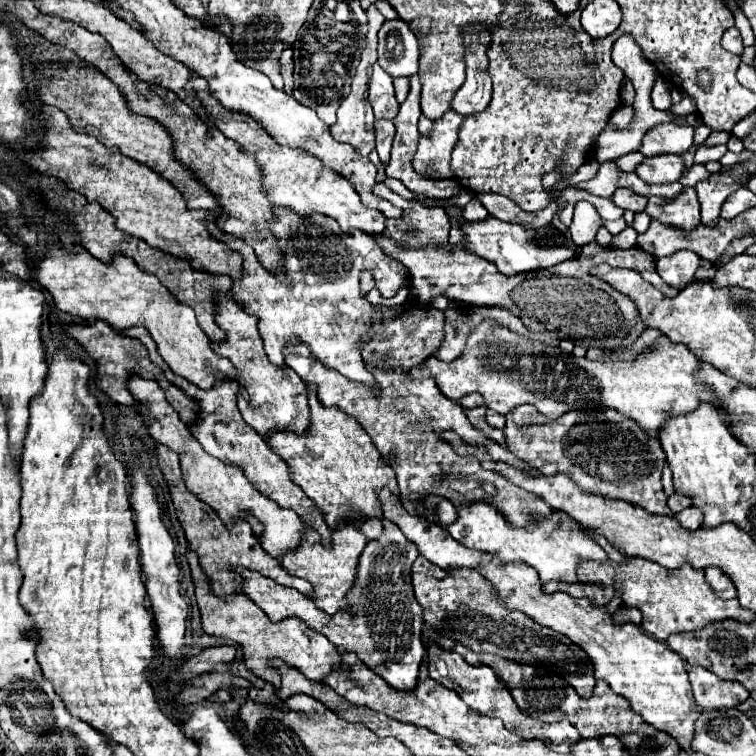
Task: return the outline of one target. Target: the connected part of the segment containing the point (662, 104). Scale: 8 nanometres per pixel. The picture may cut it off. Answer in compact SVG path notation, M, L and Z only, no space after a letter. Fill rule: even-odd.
M659 77L659 79L657 79L657 83L654 83L651 91L651 101L653 107L658 110L669 111L673 105L673 101L669 103L669 99L667 99L667 97L671 99L669 87L667 87L667 83Z

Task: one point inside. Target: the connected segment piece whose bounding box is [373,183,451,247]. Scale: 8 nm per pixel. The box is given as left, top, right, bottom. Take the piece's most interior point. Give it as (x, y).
(419, 225)

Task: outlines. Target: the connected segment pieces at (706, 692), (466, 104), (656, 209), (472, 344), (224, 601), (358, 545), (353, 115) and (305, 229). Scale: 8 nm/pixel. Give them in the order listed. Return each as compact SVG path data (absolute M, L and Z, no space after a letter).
M685 665L689 683L693 687L695 703L701 709L713 709L713 707L737 707L737 703L745 701L749 697L747 689L739 685L737 681L723 681L715 677L711 671L695 665Z
M477 45L477 65L473 65L473 77L467 77L465 85L455 93L451 109L457 113L477 113L483 111L491 101L491 79L485 71L485 57Z
M685 187L675 199L651 197L645 211L653 219L659 219L661 223L675 225L685 231L689 231L701 223L699 201L697 201L697 193L693 187Z
M483 321L471 329L465 349L457 359L445 363L435 357L427 357L427 361L413 367L409 371L409 375L417 377L417 379L433 377L437 381L441 393L451 401L459 401L463 395L479 391L485 399L485 405L499 415L507 415L517 405L529 403L533 407L537 407L537 411L543 413L545 417L555 419L571 409L583 409L589 403L595 403L595 405L607 405L607 407L617 409L619 413L635 419L643 431L657 435L667 417L691 413L703 401L719 405L719 401L717 401L715 393L711 393L711 389L695 383L693 373L697 371L697 365L699 365L699 359L685 345L671 343L671 341L667 341L667 337L659 337L649 349L645 349L631 361L619 361L619 359L591 361L591 359L577 359L571 353L563 353L559 347L551 347L551 345L533 341L529 337L517 335L517 333L509 331L507 327L497 325L493 321Z
M187 549L187 561L191 567L191 577L195 583L195 597L197 597L197 605L201 611L201 623L203 623L203 631L207 631L209 635L217 635L217 637L225 637L235 641L237 645L241 645L243 649L243 659L249 671L253 671L257 677L265 679L267 683L272 683L276 689L280 687L280 674L269 667L269 659L283 659L287 665L299 669L303 675L307 675L311 681L323 681L323 677L327 675L327 671L333 669L343 669L339 655L335 651L335 647L317 631L311 631L301 619L297 617L287 617L279 623L269 621L269 617L253 603L249 601L249 597L245 597L243 593L235 593L229 597L217 597L211 591L209 579L203 573L203 569L199 567L199 559L197 553L193 549Z
M337 525L337 529L331 535L331 545L325 547L319 539L319 535L315 533L315 529L307 527L301 535L301 543L295 551L285 553L283 557L279 557L279 563L283 565L283 569L289 575L307 579L313 585L313 593L311 599L315 601L315 605L319 609L323 609L325 613L337 613L341 609L347 609L347 599L345 593L347 589L351 589L351 581L355 581L355 563L359 559L359 553L363 551L367 539L363 537L363 533L359 529L355 529L353 525Z
M371 5L367 9L367 17L369 17L369 33L367 33L367 47L361 55L361 63L357 67L355 79L353 79L353 89L349 93L349 97L341 103L339 111L337 111L337 123L331 127L331 135L341 141L341 143L349 143L357 153L361 155L369 155L375 149L375 117L373 117L373 109L371 103L367 99L367 85L369 85L369 71L371 65L377 61L377 33L381 29L381 25L385 23L385 17L375 9L375 5Z
M273 207L273 211L275 211L275 217L277 217L277 223L271 225L271 233L279 239L279 253L285 259L285 265L283 265L285 279L283 281L279 281L271 271L267 271L261 265L261 261L255 257L255 253L249 245L237 245L237 239L233 235L227 235L225 231L221 231L215 223L207 225L207 231L211 233L211 237L215 237L219 241L225 241L231 251L237 251L239 255L243 255L243 277L239 281L233 281L233 285L231 285L233 299L247 313L259 317L259 333L261 333L261 339L265 343L265 353L267 353L271 363L283 365L283 347L297 345L297 343L307 343L311 347L311 353L323 365L327 365L331 369L337 369L341 375L345 375L353 381L361 381L361 383L367 383L367 385L375 387L373 375L365 369L361 349L359 349L359 341L369 341L367 331L381 317L381 313L375 311L375 307L367 301L367 297L359 295L359 273L363 269L371 269L371 273L377 281L377 289L381 291L381 295L385 299L389 299L389 297L395 297L395 293L405 283L405 277L409 277L407 269L403 269L403 265L399 265L399 261L387 257L379 249L375 239L367 237L359 229L341 231L341 227L335 219L323 217L319 213L311 213L309 217L301 217L289 207Z

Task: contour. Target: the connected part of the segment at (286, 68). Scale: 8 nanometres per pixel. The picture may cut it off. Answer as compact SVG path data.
M285 49L281 55L281 75L285 81L283 91L291 95L293 93L293 51L291 49Z

